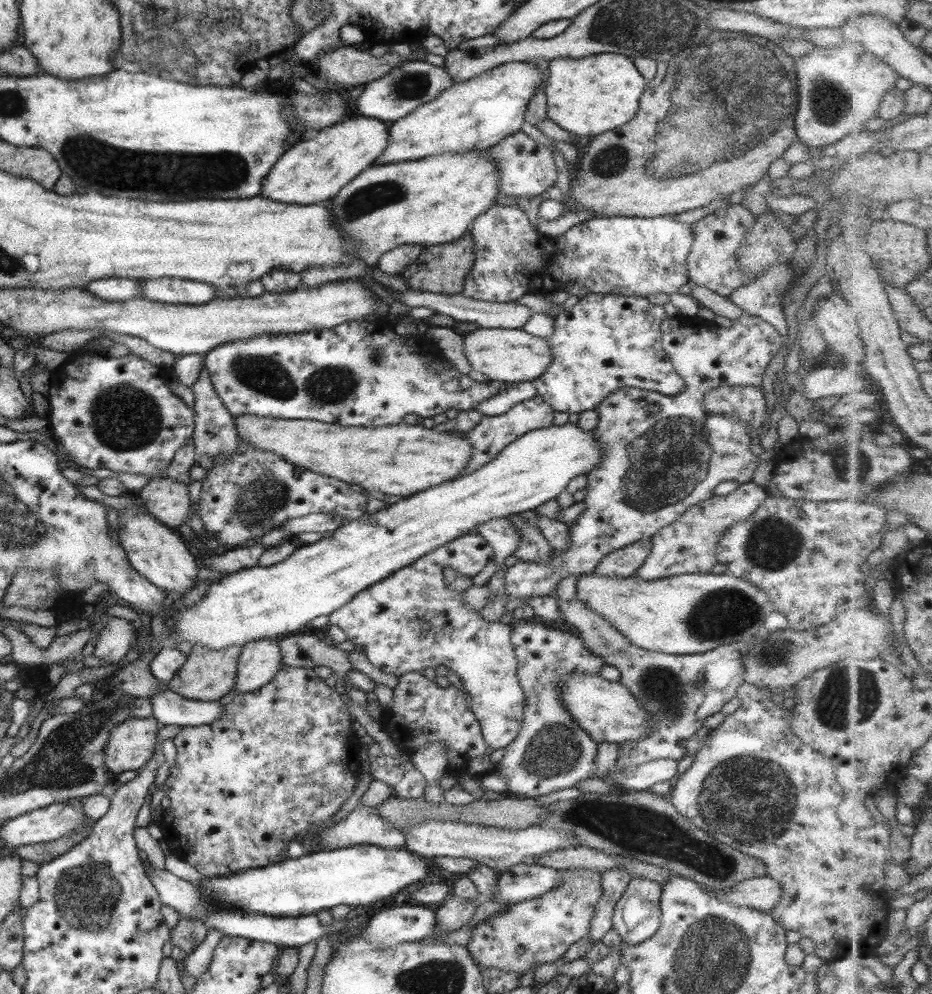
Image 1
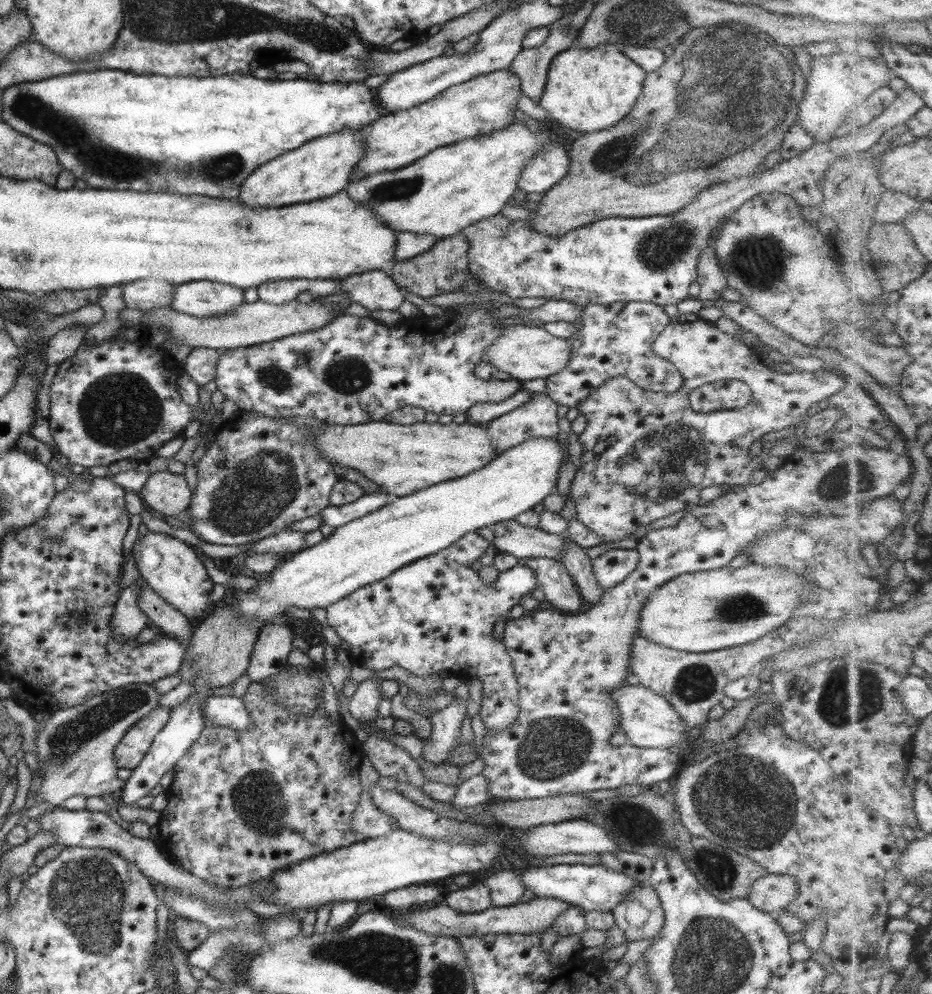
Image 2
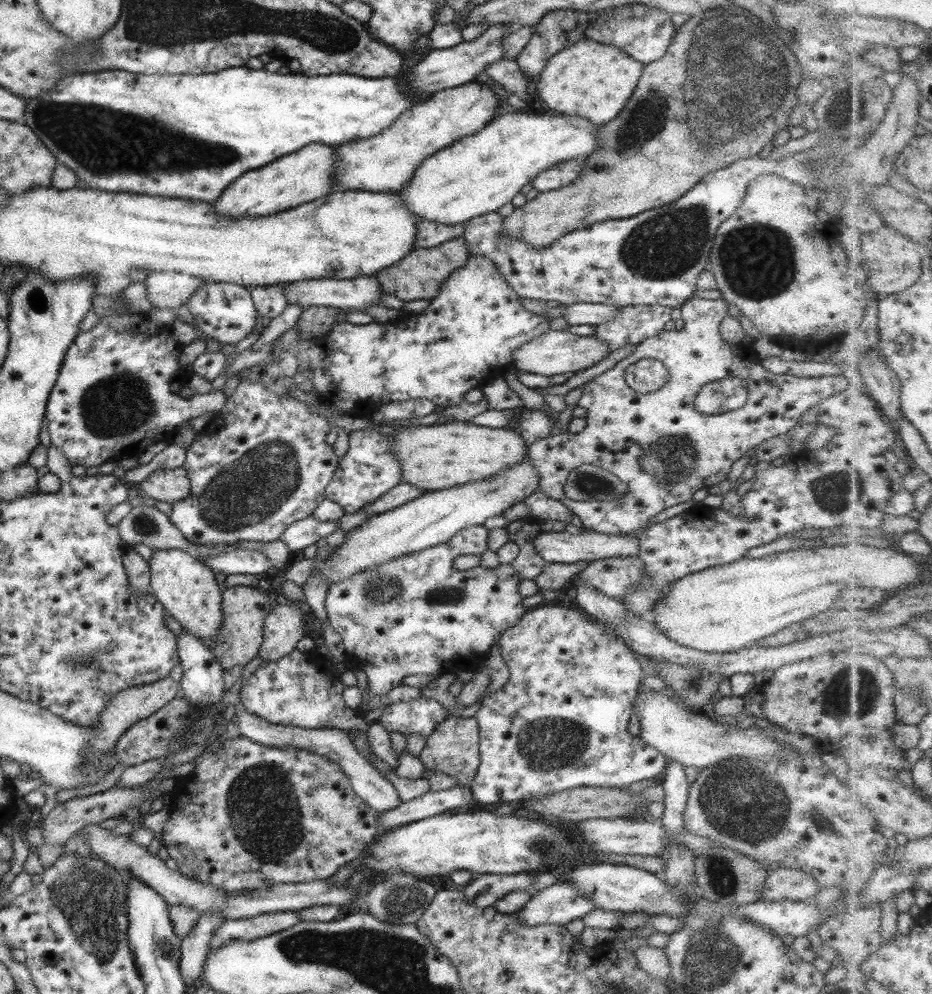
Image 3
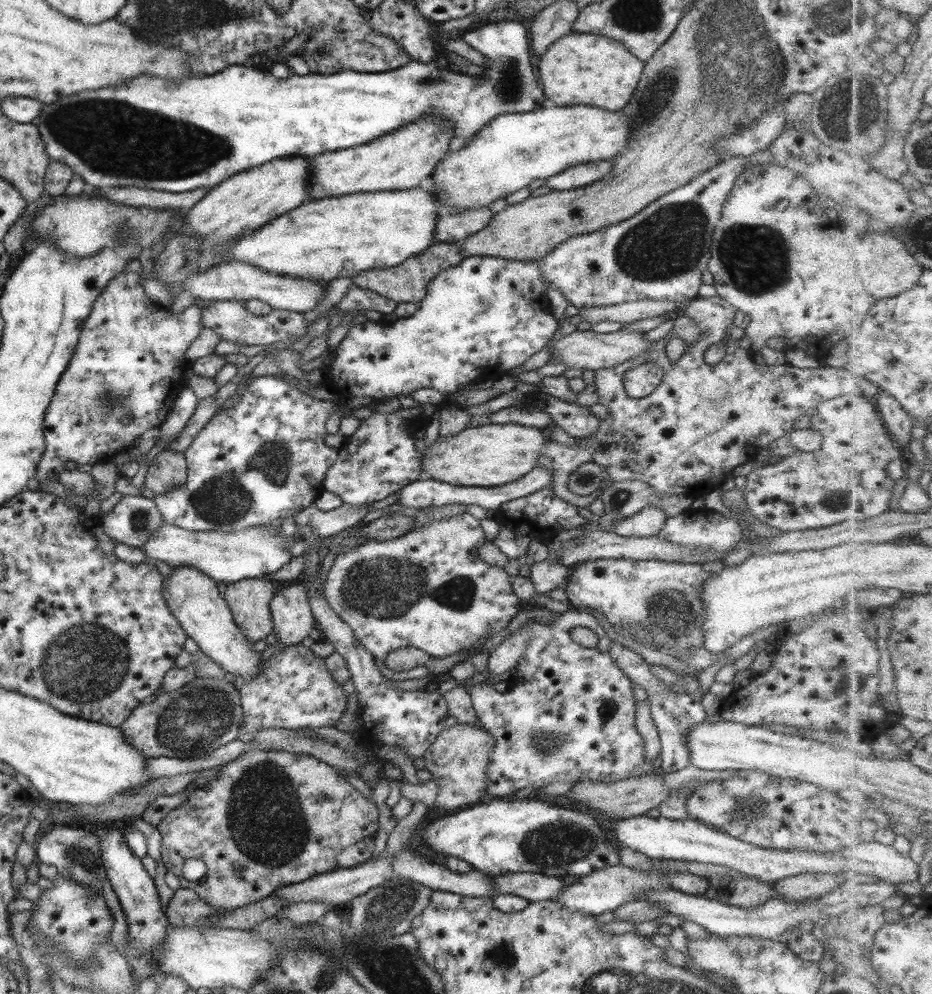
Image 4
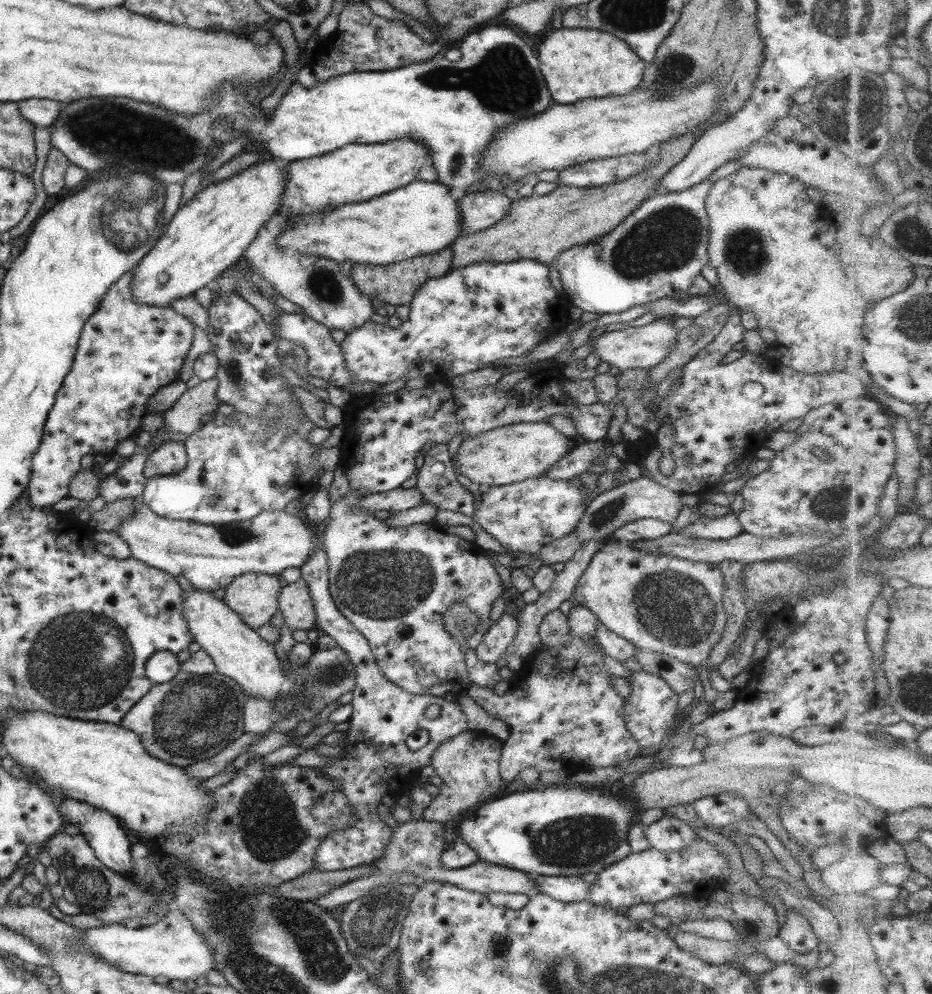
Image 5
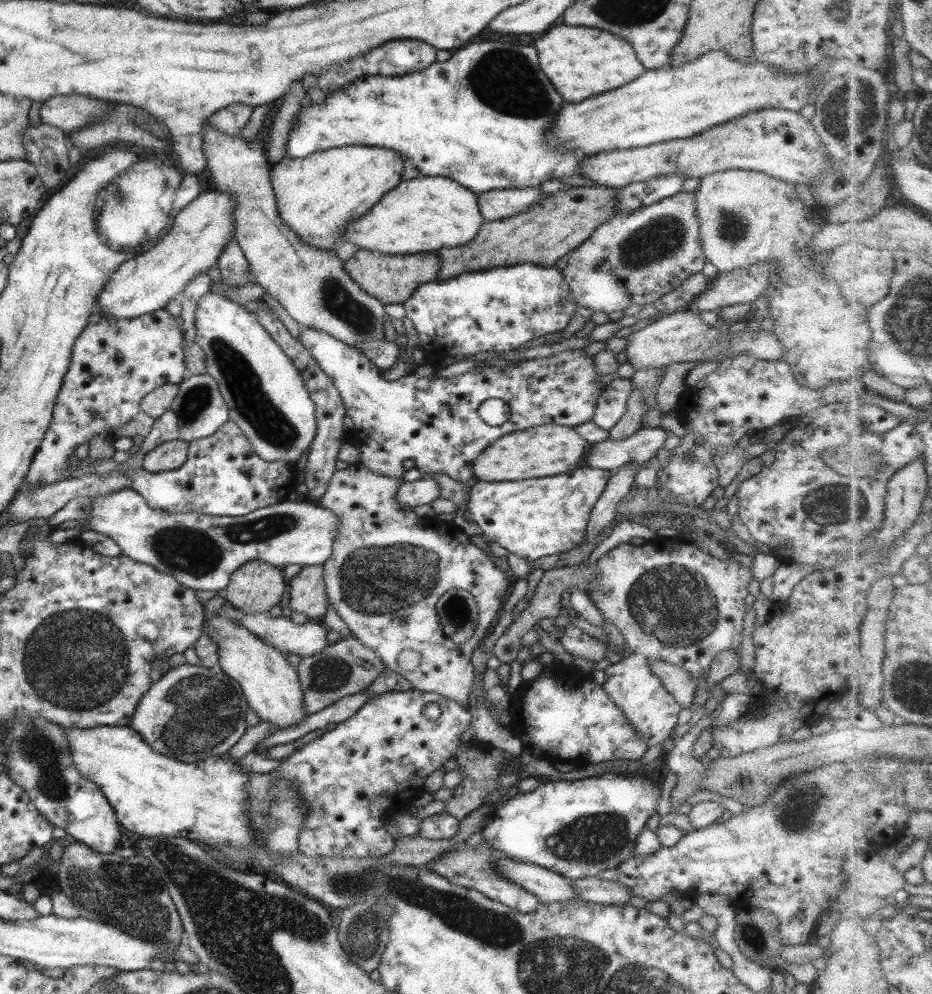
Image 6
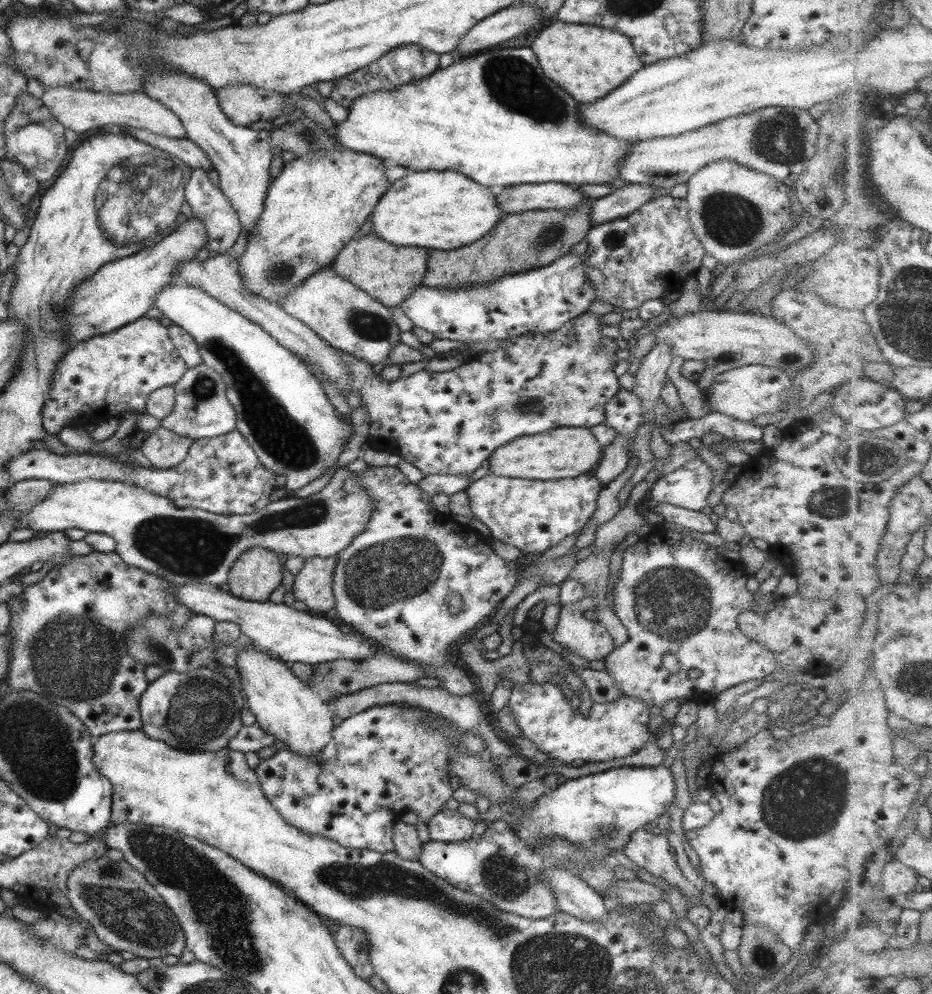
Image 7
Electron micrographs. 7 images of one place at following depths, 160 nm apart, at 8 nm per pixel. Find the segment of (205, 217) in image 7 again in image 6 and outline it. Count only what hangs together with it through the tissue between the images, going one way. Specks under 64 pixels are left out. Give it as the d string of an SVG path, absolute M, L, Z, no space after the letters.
M232 238L218 256L214 273L219 274L219 278L223 279L228 286L239 287L248 282L250 274L247 271L247 261Z

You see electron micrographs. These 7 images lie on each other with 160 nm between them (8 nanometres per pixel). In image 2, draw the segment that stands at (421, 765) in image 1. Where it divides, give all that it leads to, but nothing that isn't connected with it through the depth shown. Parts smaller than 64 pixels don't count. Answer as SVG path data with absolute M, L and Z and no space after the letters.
M455 698L443 710L428 714L427 718L429 718L431 724L431 733L421 745L421 760L425 763L431 763L431 765L445 763L445 759L449 757L454 744L458 742L459 728L467 704L468 698L463 703Z

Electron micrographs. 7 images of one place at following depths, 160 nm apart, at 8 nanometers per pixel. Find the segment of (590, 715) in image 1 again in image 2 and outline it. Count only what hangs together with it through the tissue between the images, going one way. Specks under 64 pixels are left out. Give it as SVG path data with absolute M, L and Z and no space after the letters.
M624 685L615 687L608 692L614 707L618 709L619 722L615 726L628 740L629 744L645 750L669 749L686 760L691 755L690 744L687 742L687 732L679 715L652 690L639 685Z

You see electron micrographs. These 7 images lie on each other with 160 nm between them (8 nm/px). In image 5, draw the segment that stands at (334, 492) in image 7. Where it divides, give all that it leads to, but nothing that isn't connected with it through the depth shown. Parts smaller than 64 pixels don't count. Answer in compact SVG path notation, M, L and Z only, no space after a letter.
M137 498L133 499L133 511L131 511L131 515L129 515L127 519L123 519L123 522L119 523L119 527L117 527L114 532L118 534L117 536L119 539L125 542L130 558L135 558L138 562L143 562L143 564L151 566L151 568L162 570L164 573L169 573L171 576L184 576L192 584L193 588L211 592L218 587L226 587L236 576L241 574L255 573L277 576L282 570L285 570L285 568L299 568L303 563L307 562L307 558L311 558L309 554L315 550L317 542L320 541L320 531L314 530L313 527L309 527L305 518L302 518L301 513L294 516L285 514L283 511L261 512L247 521L215 526L189 520L171 521L170 519L160 518L158 515L151 512L143 502L138 502Z

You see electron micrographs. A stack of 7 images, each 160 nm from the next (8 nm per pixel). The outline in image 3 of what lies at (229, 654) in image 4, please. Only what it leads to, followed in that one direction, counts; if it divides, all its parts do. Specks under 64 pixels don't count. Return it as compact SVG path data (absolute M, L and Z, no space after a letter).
M155 550L151 558L146 561L150 576L150 593L159 602L169 616L181 625L187 633L191 633L199 639L206 647L214 643L214 636L221 628L221 593L222 588L217 585L214 572L195 557L181 550Z

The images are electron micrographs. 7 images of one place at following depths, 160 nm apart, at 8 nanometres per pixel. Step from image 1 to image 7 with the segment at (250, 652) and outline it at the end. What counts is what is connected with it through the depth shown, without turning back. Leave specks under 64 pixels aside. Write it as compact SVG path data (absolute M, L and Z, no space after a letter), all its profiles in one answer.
M337 556L310 557L304 560L302 568L294 574L292 594L294 600L299 600L305 605L306 612L331 610L334 605L331 577L336 562Z

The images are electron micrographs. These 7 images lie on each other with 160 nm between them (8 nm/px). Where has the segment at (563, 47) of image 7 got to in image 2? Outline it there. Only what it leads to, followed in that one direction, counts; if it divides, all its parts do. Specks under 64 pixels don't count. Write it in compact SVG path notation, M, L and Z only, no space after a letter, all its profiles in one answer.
M601 44L589 50L571 46L551 60L538 105L569 132L596 132L627 116L641 94L644 79L644 71L613 45Z

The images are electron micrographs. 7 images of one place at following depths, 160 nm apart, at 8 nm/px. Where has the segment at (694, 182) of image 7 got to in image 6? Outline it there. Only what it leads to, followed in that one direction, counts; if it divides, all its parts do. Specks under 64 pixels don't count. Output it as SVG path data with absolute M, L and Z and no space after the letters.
M724 170L723 172L715 172L713 174L708 174L700 179L697 190L693 192L695 197L695 208L696 217L699 221L699 240L701 245L702 253L704 257L709 262L717 268L716 272L731 272L736 268L748 268L751 264L757 264L758 262L770 262L774 269L769 275L769 284L767 284L767 289L763 294L765 300L767 300L768 312L767 316L771 316L773 320L772 335L779 341L782 346L782 360L787 362L788 368L793 373L795 380L804 387L810 389L816 389L824 387L826 384L835 381L861 381L861 380L871 380L871 366L870 361L870 344L874 340L874 331L870 327L870 311L867 312L867 306L859 304L859 306L845 306L847 302L843 302L843 297L840 295L840 290L835 286L835 282L829 282L825 280L822 275L821 268L815 268L811 262L809 256L815 256L813 252L807 252L806 246L810 244L813 237L820 232L820 224L816 224L813 221L813 216L811 215L811 207L806 206L795 193L795 184L786 183L778 178L771 178L767 174L760 173L754 170Z

